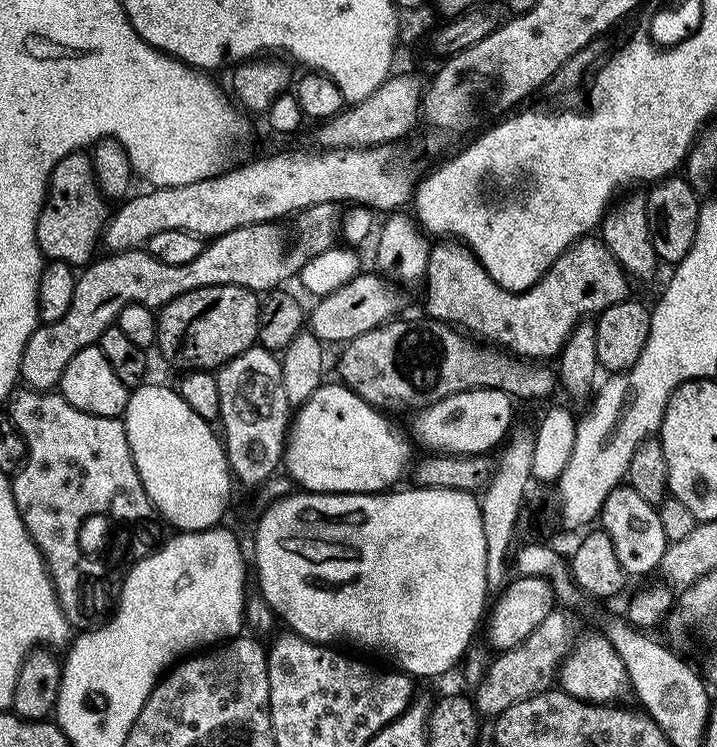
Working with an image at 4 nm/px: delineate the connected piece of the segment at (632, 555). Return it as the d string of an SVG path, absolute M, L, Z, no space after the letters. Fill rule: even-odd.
M627 482L618 485L610 494L606 494L606 502L598 517L598 524L614 542L614 555L622 570L630 578L648 576L659 569L662 558L670 543L670 535L664 529L664 520L660 517L661 509L657 505L646 502Z

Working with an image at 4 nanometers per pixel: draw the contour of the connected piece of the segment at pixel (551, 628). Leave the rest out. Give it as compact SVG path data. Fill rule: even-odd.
M554 610L542 621L542 626L538 626L538 630L534 630L534 634L530 634L530 638L526 638L522 642L518 642L518 646L507 648L506 651L499 653L487 665L484 677L479 684L475 685L474 703L476 711L481 717L495 718L501 716L510 706L514 706L523 700L529 700L531 696L537 696L543 692L549 691L553 687L554 681L557 679L560 663L568 656L574 643L574 635L576 624L572 621L573 613L568 610Z

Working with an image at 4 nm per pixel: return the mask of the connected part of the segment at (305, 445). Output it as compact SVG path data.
M325 382L321 384L318 390L314 390L314 394L310 394L310 398L306 403L299 405L295 409L294 415L291 417L288 439L284 445L283 467L285 469L288 467L289 474L300 483L299 487L306 492L383 492L399 485L396 483L399 482L400 475L403 472L405 475L409 471L410 461L413 459L412 448L408 445L409 437L407 435L404 437L402 433L395 432L392 429L391 422L384 416L387 415L381 409L373 408L371 404L367 404L358 393L351 392L346 385L339 382L333 382L333 384Z

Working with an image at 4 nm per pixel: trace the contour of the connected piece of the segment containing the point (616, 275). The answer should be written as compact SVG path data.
M444 238L431 245L427 280L424 308L431 319L459 326L468 334L480 331L485 341L533 362L548 362L551 356L552 359L559 357L568 337L581 322L630 296L629 277L600 238L585 238L571 244L537 284L517 293L494 282L467 244Z

